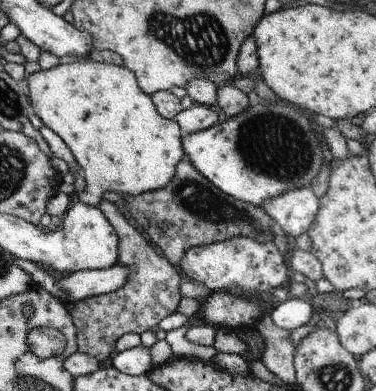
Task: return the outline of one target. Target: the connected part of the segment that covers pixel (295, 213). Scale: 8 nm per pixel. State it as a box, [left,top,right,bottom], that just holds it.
[261,187,319,239]

